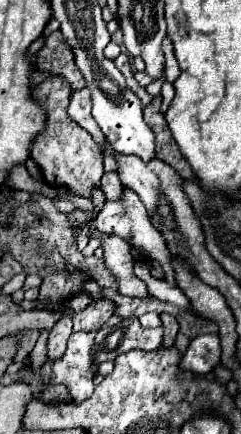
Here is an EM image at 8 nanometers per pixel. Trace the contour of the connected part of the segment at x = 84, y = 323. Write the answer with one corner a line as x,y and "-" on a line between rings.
98,300
98,302
92,302
90,306
86,306
82,312
66,312
66,314
72,314
74,316
74,330
84,330
84,332
98,332
112,316
114,312
114,304
112,300

